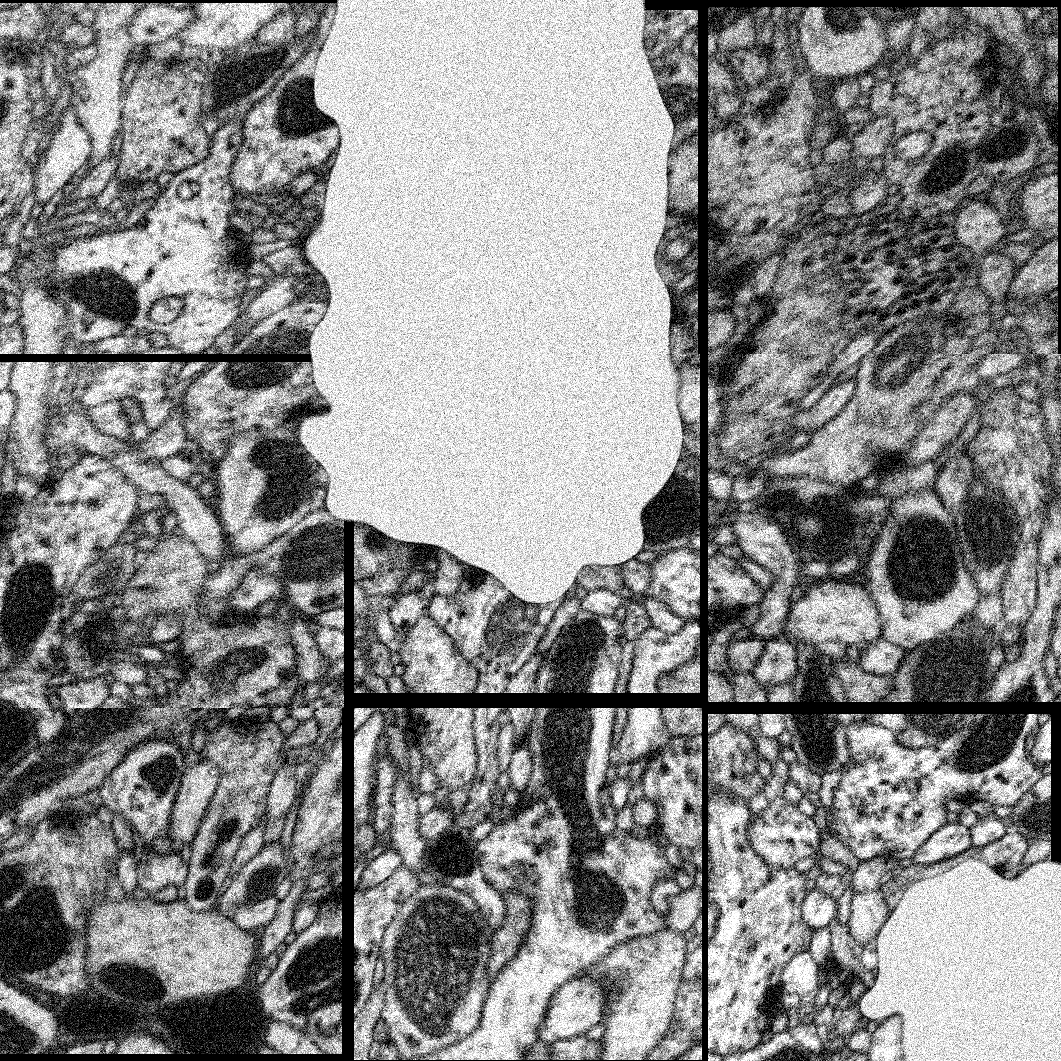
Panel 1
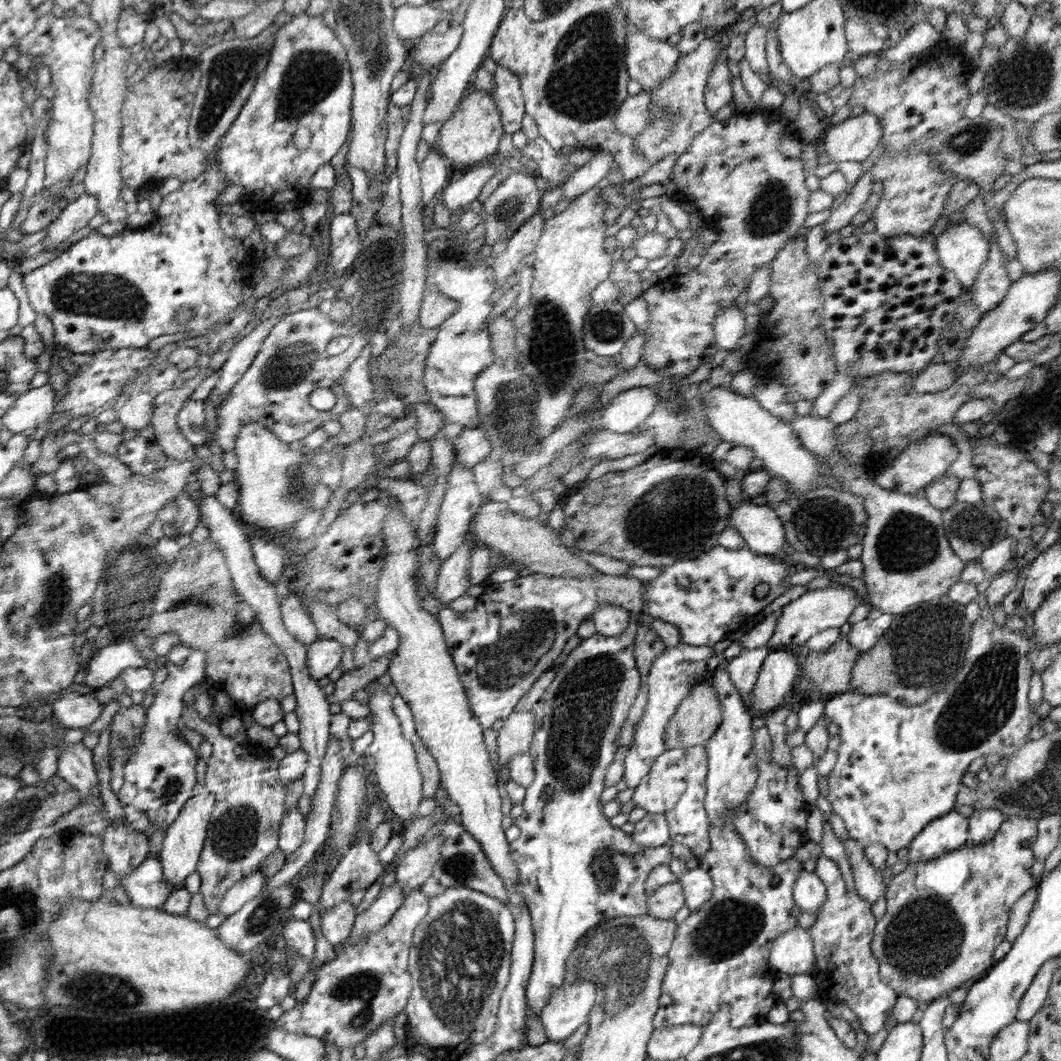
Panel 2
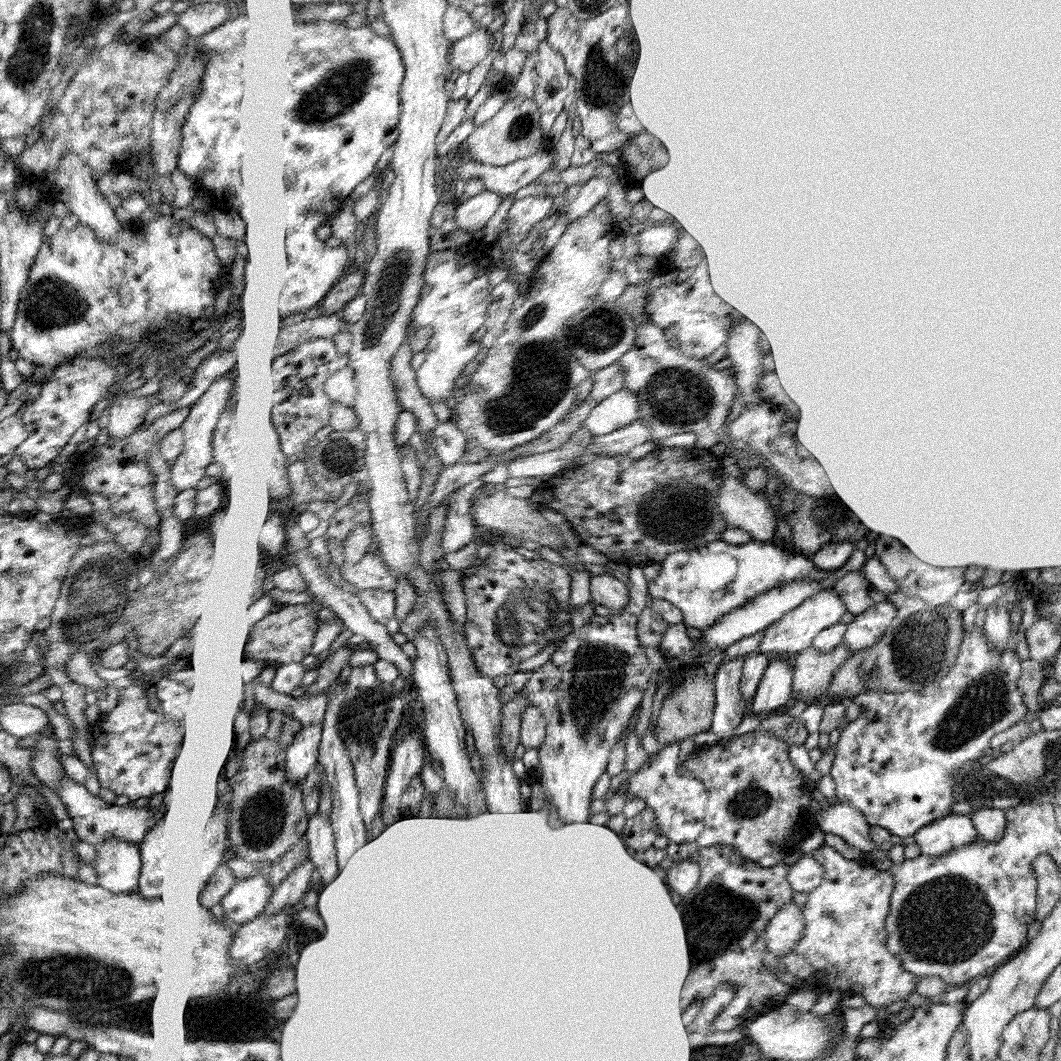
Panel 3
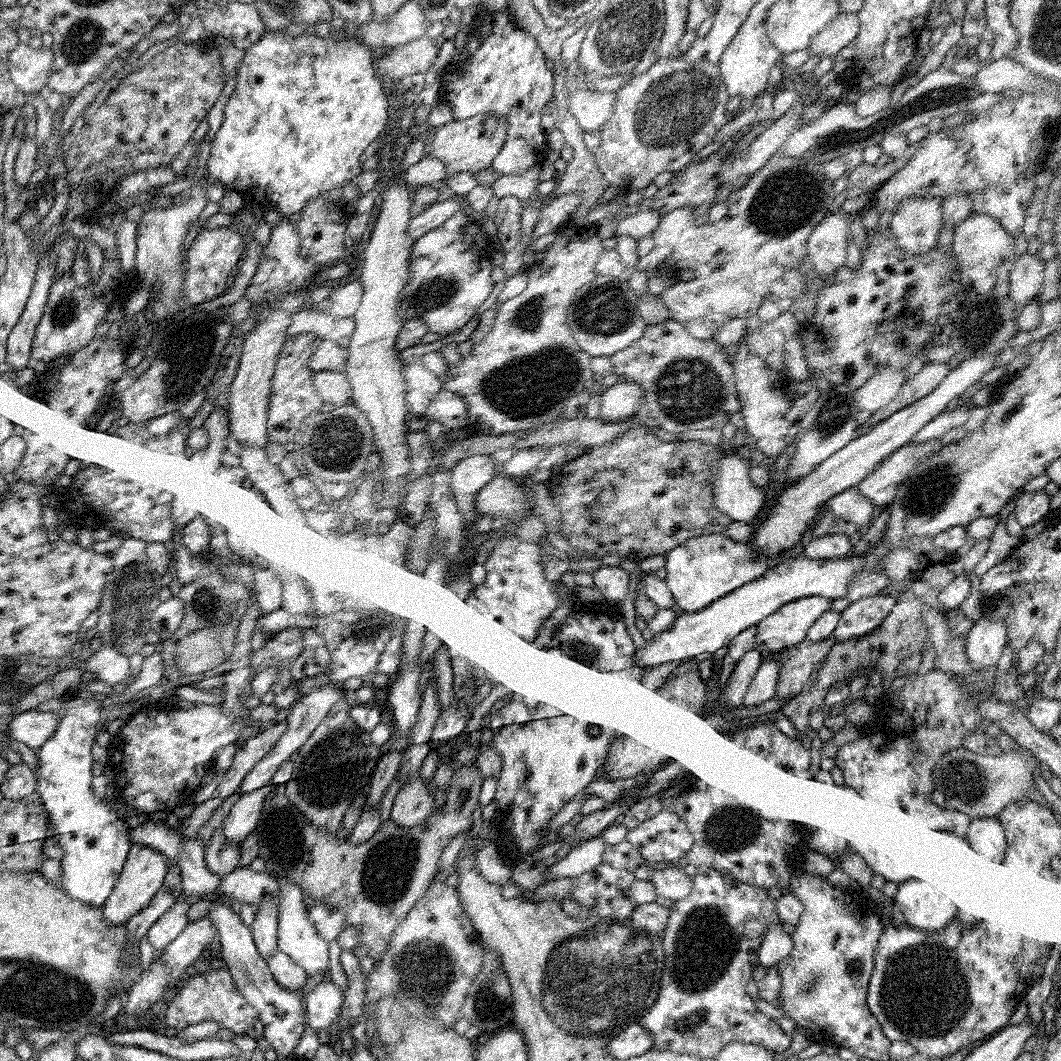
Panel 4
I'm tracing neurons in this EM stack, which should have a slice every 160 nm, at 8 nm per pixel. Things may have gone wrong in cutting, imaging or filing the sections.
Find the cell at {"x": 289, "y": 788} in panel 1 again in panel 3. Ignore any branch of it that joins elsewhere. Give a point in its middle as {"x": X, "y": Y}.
{"x": 322, "y": 851}

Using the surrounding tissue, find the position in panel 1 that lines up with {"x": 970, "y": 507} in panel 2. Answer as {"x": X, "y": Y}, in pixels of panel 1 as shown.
{"x": 982, "y": 492}

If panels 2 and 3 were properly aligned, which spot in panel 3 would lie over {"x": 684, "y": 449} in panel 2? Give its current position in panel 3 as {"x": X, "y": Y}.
{"x": 683, "y": 448}

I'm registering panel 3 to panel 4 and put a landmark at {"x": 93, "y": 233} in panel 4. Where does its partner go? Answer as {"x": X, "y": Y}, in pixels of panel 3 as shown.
{"x": 56, "y": 240}

